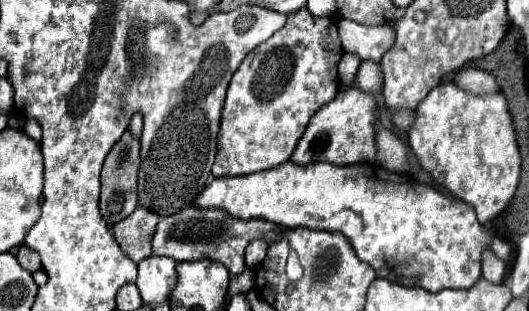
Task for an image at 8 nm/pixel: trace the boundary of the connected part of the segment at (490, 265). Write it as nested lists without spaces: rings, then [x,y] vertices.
[[[486,250],[482,252],[482,276],[488,280],[488,282],[496,282],[500,284],[502,278],[504,278],[504,262],[492,252],[492,250]]]

